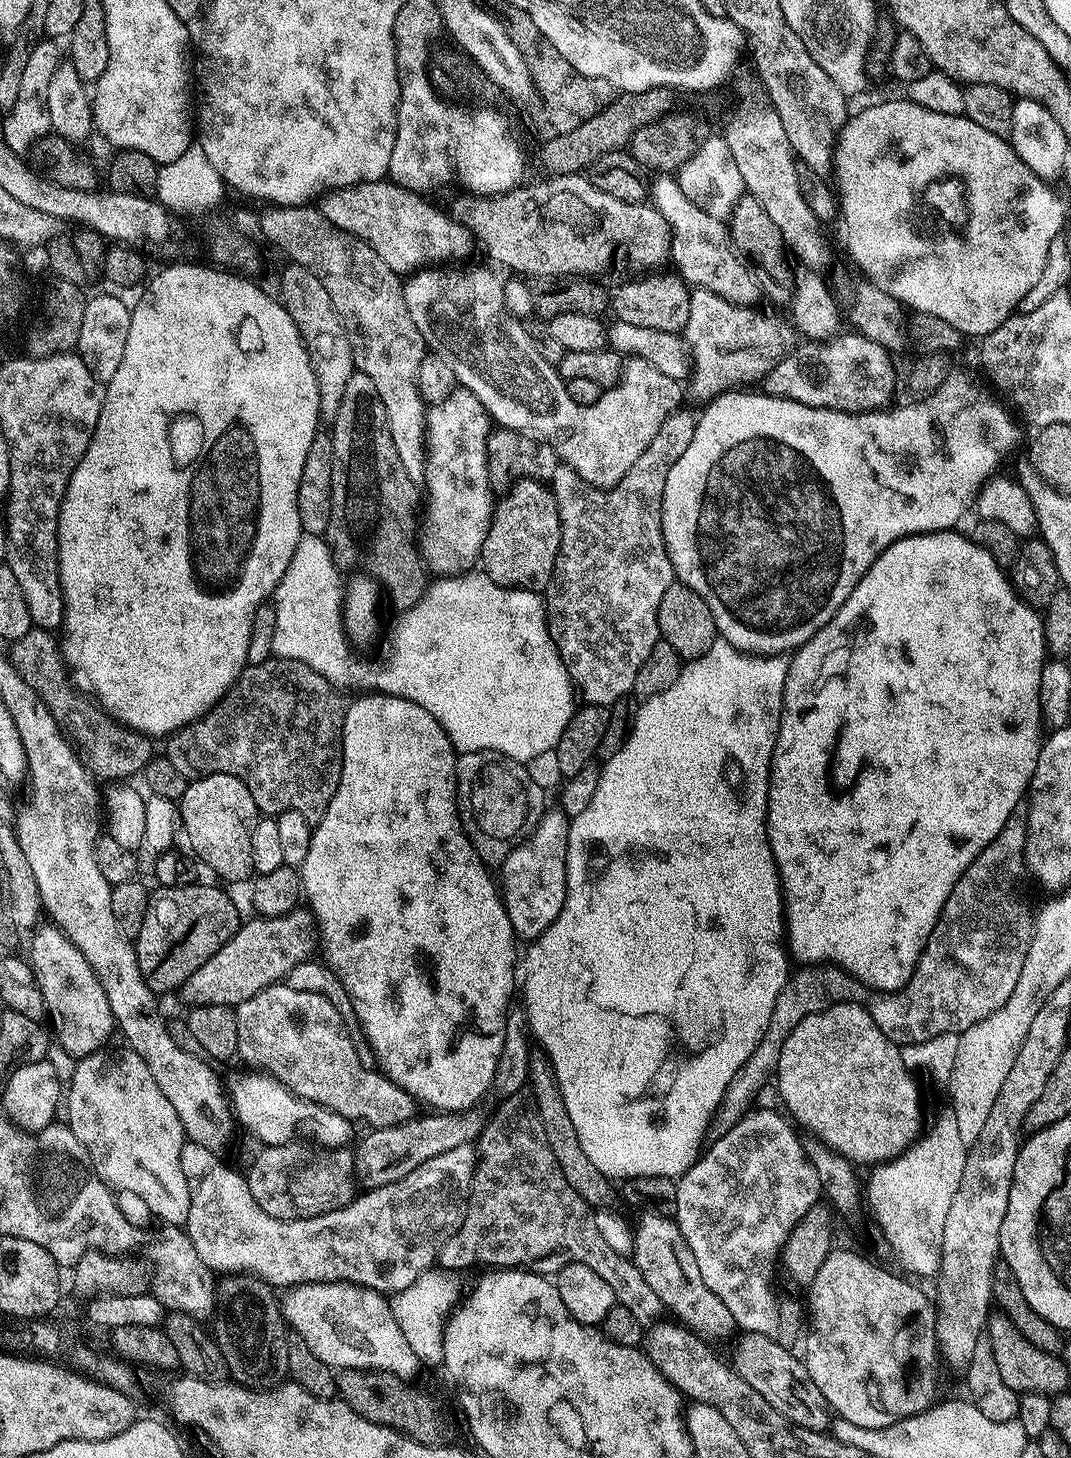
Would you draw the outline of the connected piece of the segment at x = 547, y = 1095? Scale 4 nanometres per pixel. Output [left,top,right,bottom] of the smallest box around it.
[528,1050,618,1210]

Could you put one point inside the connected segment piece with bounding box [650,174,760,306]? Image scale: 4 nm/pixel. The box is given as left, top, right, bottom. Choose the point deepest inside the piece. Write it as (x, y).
(702, 248)

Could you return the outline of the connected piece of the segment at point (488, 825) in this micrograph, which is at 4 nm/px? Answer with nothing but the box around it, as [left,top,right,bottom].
[456,751,545,866]

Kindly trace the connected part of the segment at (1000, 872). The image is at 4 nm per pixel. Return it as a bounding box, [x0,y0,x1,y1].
[707,807,1034,1141]

